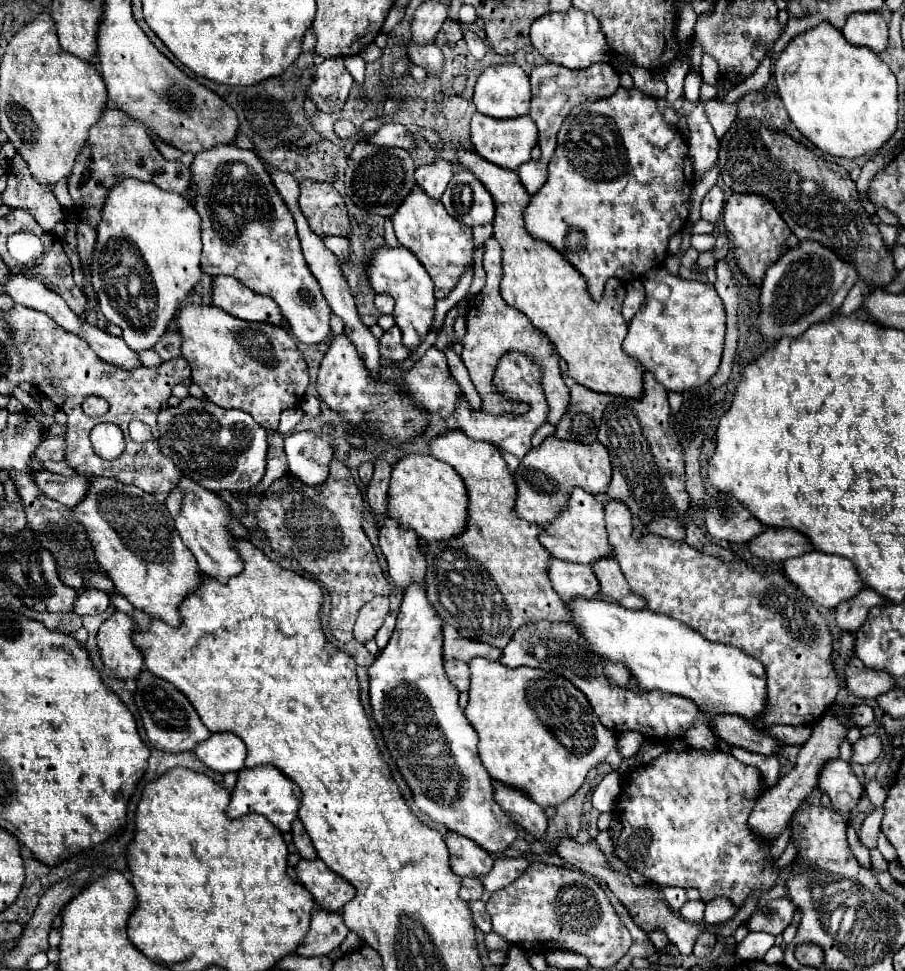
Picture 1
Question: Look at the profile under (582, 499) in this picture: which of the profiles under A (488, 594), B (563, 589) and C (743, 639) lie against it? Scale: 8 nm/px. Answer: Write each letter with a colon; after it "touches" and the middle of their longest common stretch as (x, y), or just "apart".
A: touches (542, 544)
B: touches (570, 561)
C: touches (606, 530)

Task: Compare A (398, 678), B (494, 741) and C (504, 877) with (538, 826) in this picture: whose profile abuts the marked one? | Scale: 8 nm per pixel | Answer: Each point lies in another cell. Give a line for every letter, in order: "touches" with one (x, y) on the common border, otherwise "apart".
A: touches (500, 806)
B: touches (523, 791)
C: apart

